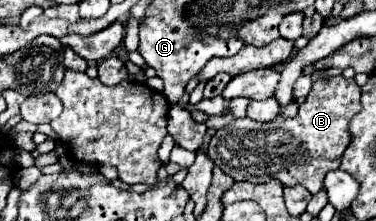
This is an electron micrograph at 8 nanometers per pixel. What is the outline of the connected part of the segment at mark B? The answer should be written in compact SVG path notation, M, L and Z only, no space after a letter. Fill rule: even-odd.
M340 75L330 81L318 81L294 119L276 117L272 123L256 123L248 117L234 119L212 135L206 153L234 181L258 183L274 177L284 187L302 185L316 193L322 189L326 173L340 167L342 153L350 143L348 123L358 111L360 87L354 79Z

